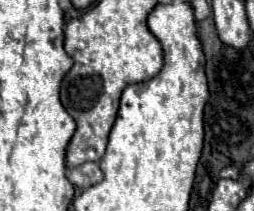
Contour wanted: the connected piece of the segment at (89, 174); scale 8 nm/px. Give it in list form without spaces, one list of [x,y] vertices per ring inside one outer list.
[[[85,162],[85,164],[75,166],[75,168],[69,170],[71,184],[77,186],[77,188],[83,188],[83,190],[101,182],[101,176],[103,176],[103,172],[101,172],[97,162]]]

